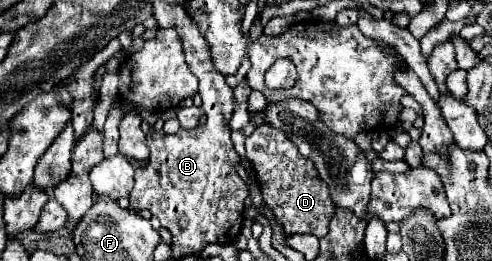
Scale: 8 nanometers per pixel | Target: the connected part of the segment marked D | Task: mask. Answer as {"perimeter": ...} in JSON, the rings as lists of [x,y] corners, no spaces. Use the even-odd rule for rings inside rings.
{"perimeter":[[[259,125],[247,139],[247,157],[251,159],[251,169],[259,183],[265,205],[273,211],[273,217],[283,225],[285,233],[309,233],[315,237],[325,237],[329,219],[333,217],[333,201],[329,197],[327,183],[319,177],[313,161],[299,155],[297,147],[287,139],[283,131]]]}

